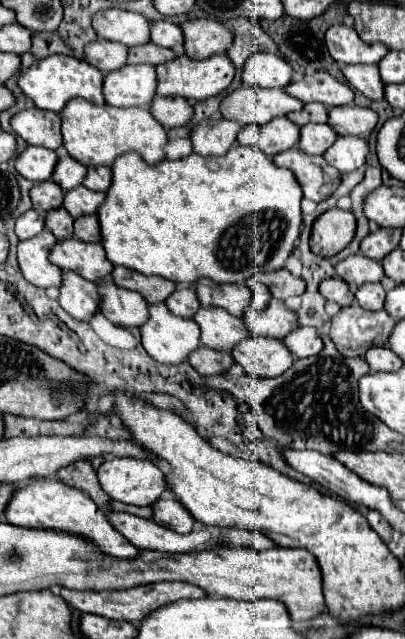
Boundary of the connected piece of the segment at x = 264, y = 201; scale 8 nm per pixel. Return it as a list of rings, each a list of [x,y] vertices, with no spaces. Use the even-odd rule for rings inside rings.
[[[233,145],[223,157],[203,157],[197,153],[191,153],[183,159],[165,159],[159,161],[155,165],[147,165],[141,157],[137,157],[137,153],[125,153],[123,157],[115,159],[115,165],[111,165],[113,171],[113,179],[111,179],[111,187],[105,193],[105,201],[103,205],[99,205],[97,209],[97,219],[101,225],[101,245],[107,253],[107,259],[113,265],[123,265],[129,269],[135,269],[143,275],[159,275],[163,279],[169,281],[181,281],[181,283],[189,283],[193,285],[193,281],[197,281],[199,277],[209,277],[217,283],[243,283],[247,277],[251,277],[257,269],[261,271],[275,271],[281,269],[287,261],[287,257],[293,251],[293,243],[299,237],[299,227],[301,227],[301,189],[299,183],[295,181],[295,175],[289,173],[287,169],[279,169],[275,167],[275,163],[271,161],[271,157],[263,155],[263,151],[255,149],[255,147],[247,147],[247,145]]]

